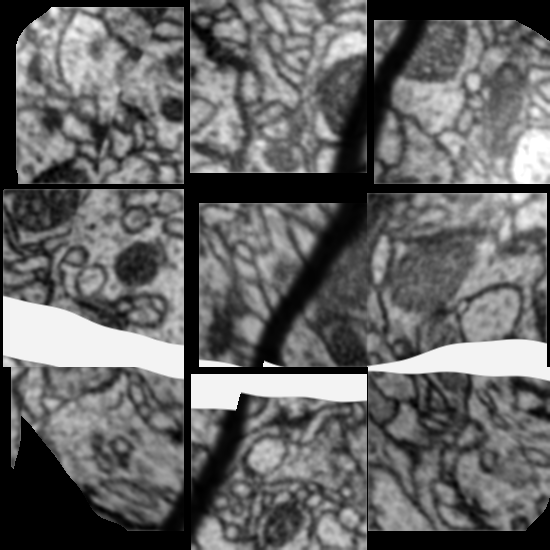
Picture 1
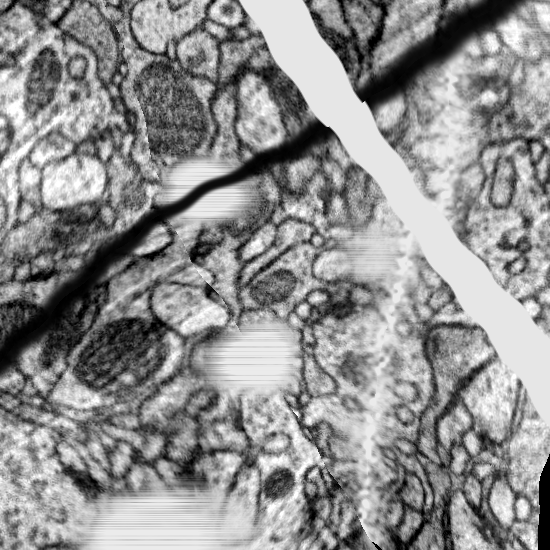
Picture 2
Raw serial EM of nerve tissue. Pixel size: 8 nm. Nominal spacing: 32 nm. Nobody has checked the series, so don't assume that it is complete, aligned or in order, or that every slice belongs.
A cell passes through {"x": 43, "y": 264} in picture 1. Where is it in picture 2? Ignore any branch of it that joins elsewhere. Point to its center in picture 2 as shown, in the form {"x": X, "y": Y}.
{"x": 414, "y": 465}

